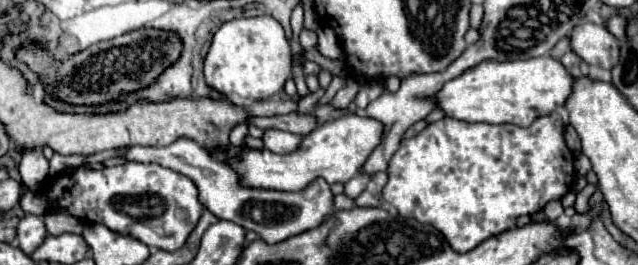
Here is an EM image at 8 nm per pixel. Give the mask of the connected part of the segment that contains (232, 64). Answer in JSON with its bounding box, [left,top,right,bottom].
[205,16,291,100]

